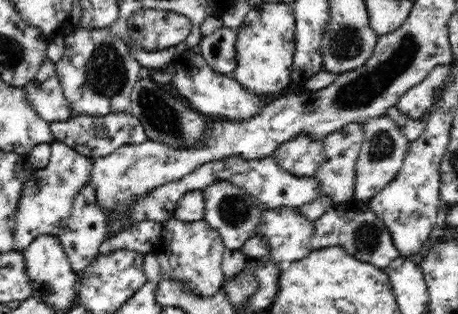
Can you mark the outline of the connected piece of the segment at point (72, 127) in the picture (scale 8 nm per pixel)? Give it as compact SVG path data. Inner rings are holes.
M129 112L108 113L104 116L87 116L75 114L65 121L53 121L50 130L54 135L55 141L65 142L67 146L75 149L83 156L91 158L106 157L114 153L123 145L139 145L149 140L145 135L144 126Z

